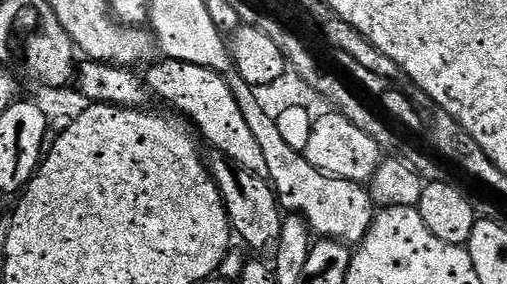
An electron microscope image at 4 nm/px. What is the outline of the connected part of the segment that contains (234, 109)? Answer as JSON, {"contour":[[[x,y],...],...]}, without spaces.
{"contour":[[[171,58],[161,60],[144,77],[151,95],[155,99],[163,98],[170,106],[175,106],[181,117],[192,123],[193,129],[203,139],[207,138],[213,149],[224,156],[236,160],[240,168],[248,168],[253,174],[268,175],[268,164],[264,160],[264,152],[260,144],[256,144],[256,136],[252,136],[248,123],[244,120],[244,112],[240,112],[240,104],[236,104],[236,96],[232,96],[232,88],[216,72],[208,68],[200,68],[200,64],[177,62]]]}

